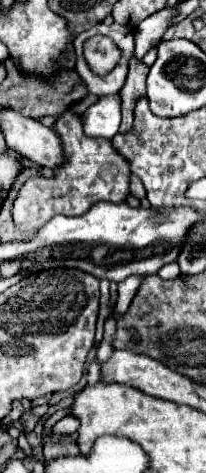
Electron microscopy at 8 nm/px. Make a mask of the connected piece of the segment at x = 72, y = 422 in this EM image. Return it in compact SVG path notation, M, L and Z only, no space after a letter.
M65 416L63 420L59 420L53 428L57 434L77 434L79 430L79 418L77 416Z

